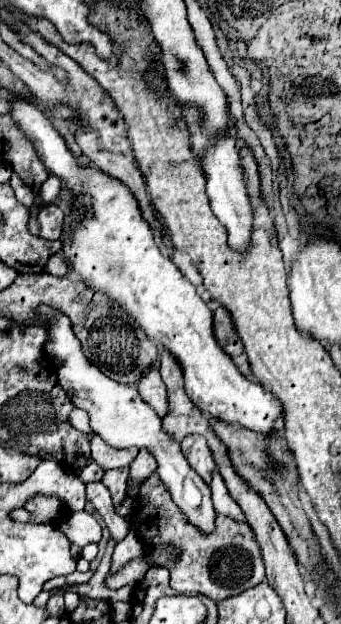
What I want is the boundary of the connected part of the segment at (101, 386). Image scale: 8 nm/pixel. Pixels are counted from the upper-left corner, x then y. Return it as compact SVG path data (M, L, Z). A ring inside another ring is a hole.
M41 306L39 314L47 318L47 348L45 352L51 356L57 356L61 360L59 366L59 386L65 390L65 394L71 398L75 408L81 408L89 414L89 426L91 430L101 436L109 446L113 448L147 448L151 454L155 454L157 460L157 474L161 476L161 482L171 492L173 502L183 510L187 520L201 528L203 532L211 532L215 528L215 508L211 502L211 488L201 480L201 476L191 470L187 458L183 456L179 442L175 438L169 438L169 434L161 426L161 418L143 402L135 386L119 384L111 378L107 378L97 366L91 366L81 350L81 344L77 336L71 330L71 322L57 314L55 310Z

